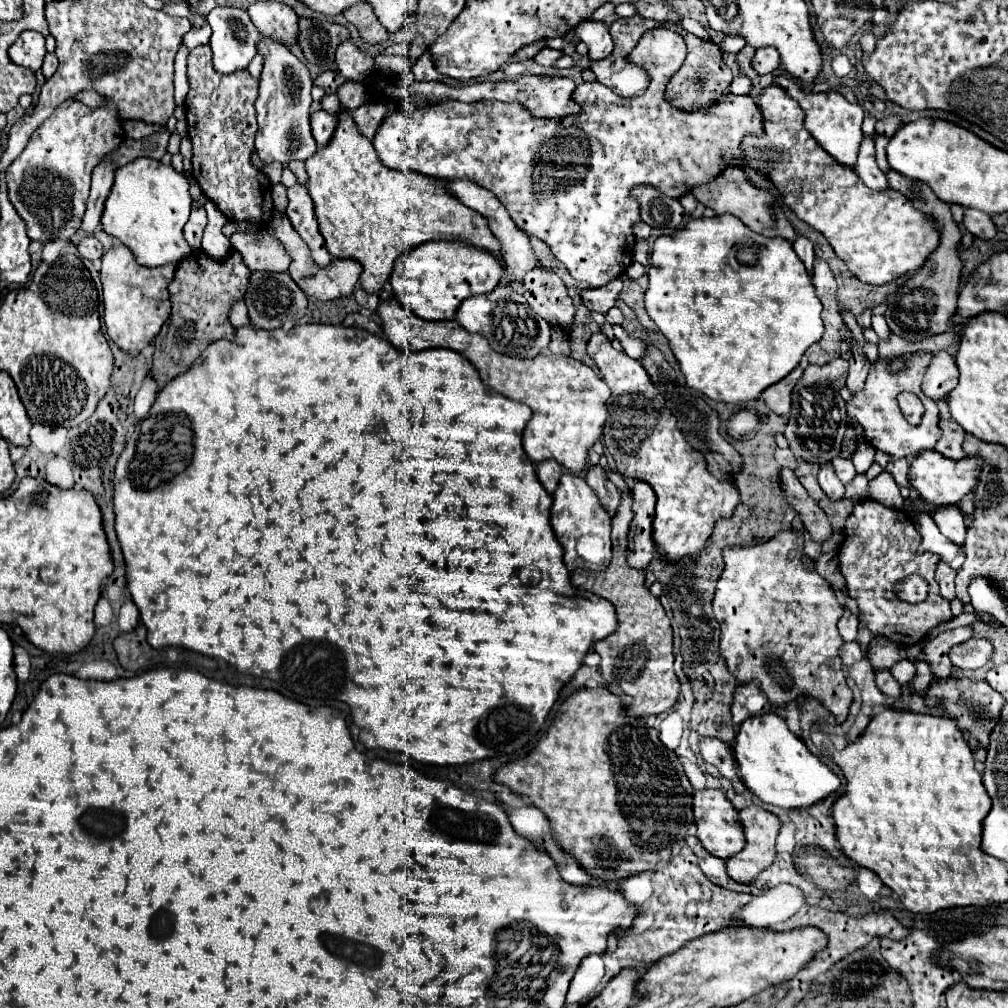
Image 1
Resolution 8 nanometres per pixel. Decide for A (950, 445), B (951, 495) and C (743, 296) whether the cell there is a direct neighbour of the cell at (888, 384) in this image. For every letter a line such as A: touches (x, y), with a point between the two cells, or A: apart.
A: touches (939, 434)
B: touches (922, 451)
C: apart

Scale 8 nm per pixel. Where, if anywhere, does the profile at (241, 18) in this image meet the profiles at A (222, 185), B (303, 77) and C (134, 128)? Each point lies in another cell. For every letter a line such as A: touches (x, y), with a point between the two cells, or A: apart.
A: touches (214, 66)
B: touches (257, 42)
C: apart

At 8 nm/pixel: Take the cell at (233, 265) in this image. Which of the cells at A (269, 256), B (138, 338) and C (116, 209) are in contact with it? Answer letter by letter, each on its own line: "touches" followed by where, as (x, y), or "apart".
A: touches (242, 258)
B: touches (171, 304)
C: touches (184, 257)

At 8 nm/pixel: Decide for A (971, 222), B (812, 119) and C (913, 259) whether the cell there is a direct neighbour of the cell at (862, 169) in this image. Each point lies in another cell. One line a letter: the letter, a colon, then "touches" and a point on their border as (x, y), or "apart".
A: apart
B: touches (858, 150)
C: touches (864, 183)

